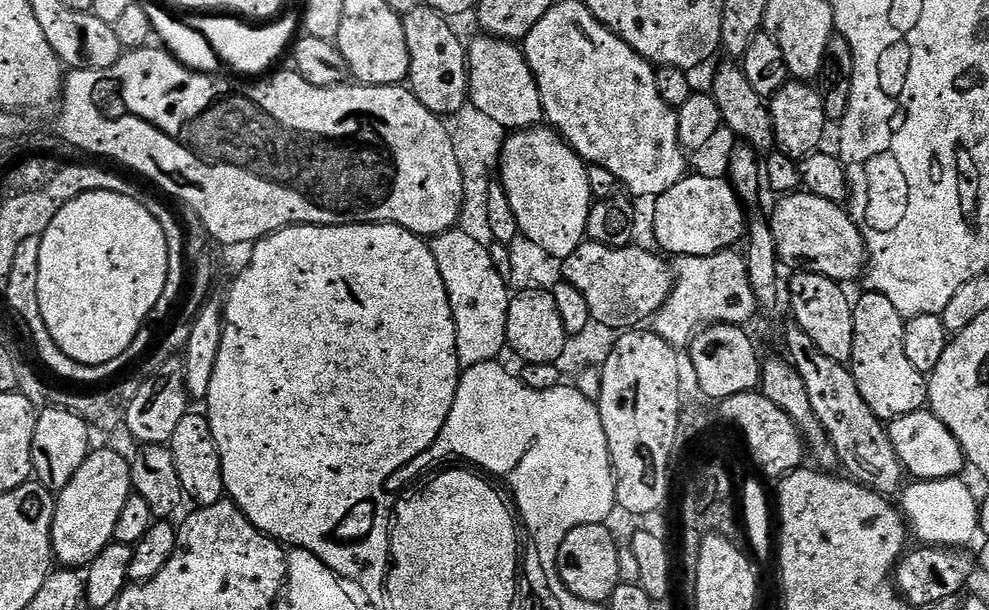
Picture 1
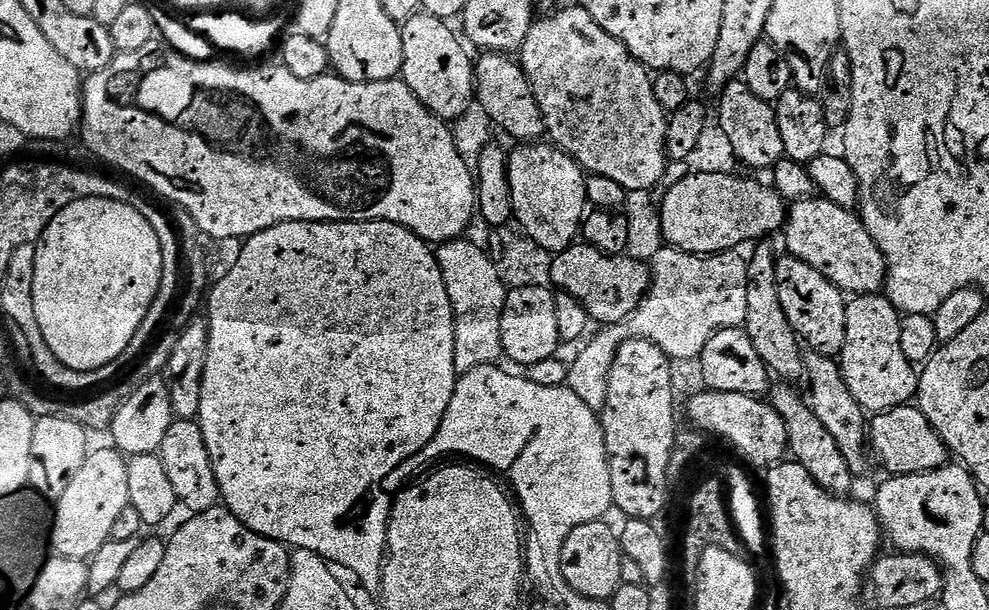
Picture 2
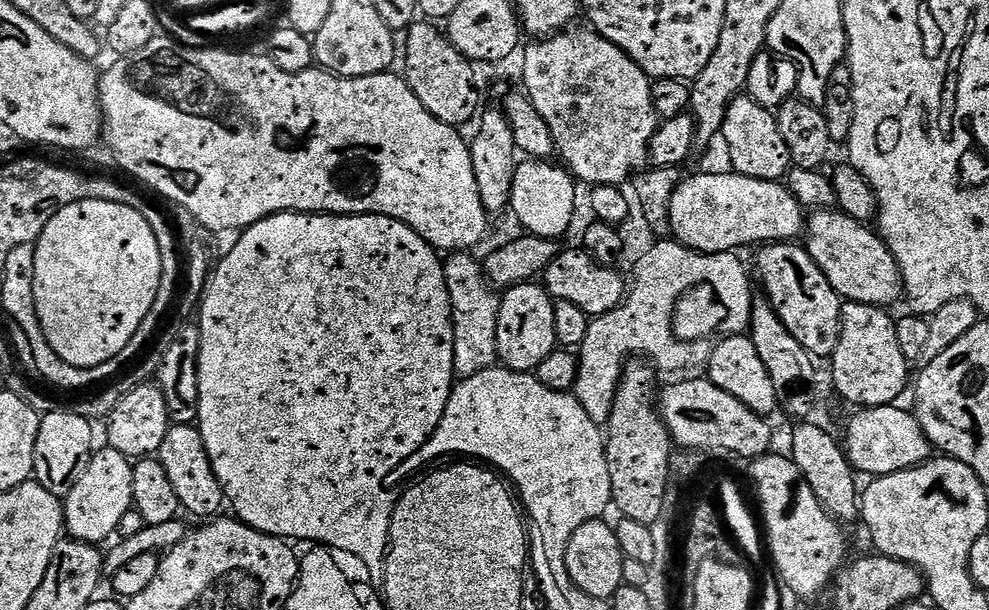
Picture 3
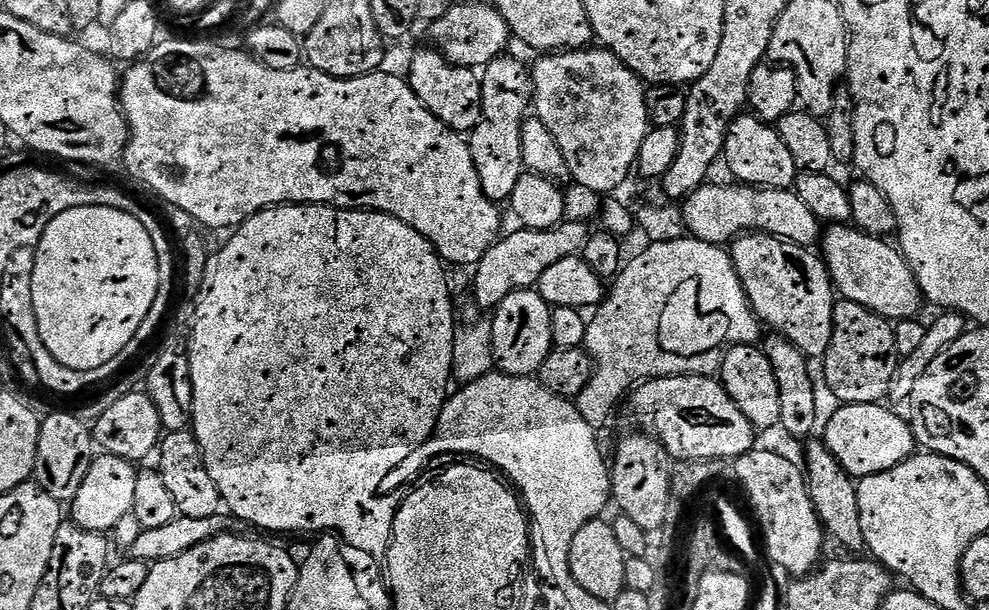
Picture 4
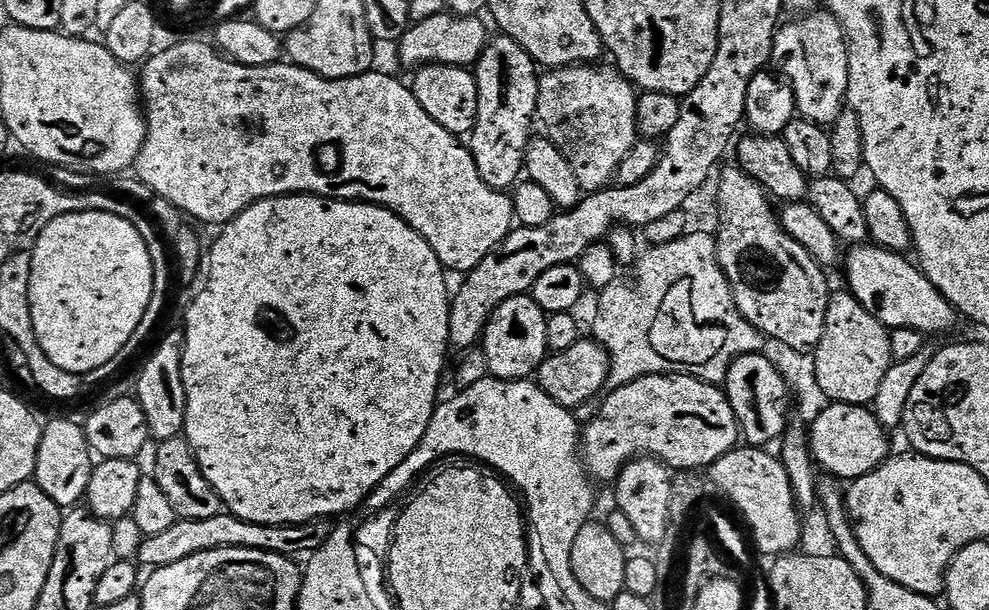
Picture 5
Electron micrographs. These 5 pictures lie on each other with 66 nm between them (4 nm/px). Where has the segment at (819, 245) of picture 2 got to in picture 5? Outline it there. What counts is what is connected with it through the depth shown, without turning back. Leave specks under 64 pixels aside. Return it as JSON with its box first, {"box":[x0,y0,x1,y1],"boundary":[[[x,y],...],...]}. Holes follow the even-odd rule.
{"box":[846,242,958,334],"boundary":[[[872,242],[849,247],[846,252],[847,287],[856,301],[889,330],[913,328],[925,334],[948,331],[958,321],[956,309],[908,258],[907,255],[891,252]]]}

